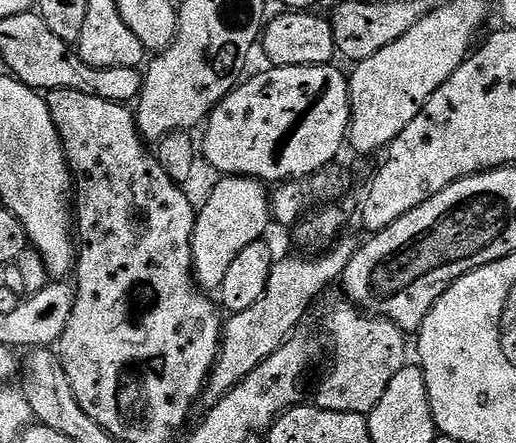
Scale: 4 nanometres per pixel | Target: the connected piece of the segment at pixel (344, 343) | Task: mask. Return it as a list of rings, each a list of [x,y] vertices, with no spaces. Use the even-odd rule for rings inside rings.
[[[340,299],[335,306],[327,313],[323,325],[331,332],[331,349],[335,354],[331,357],[331,370],[323,377],[323,382],[319,385],[313,397],[313,404],[325,411],[341,411],[342,413],[368,414],[381,403],[381,395],[389,388],[389,382],[393,380],[393,375],[401,371],[404,365],[408,364],[407,341],[402,329],[388,321],[385,317],[377,317],[355,308],[346,300]]]

